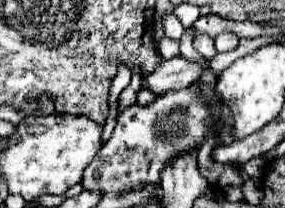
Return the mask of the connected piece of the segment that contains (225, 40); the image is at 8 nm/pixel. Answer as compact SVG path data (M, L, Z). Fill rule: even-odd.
M221 33L219 37L215 37L217 51L231 51L237 47L237 43L239 43L239 37L235 37L233 33Z

